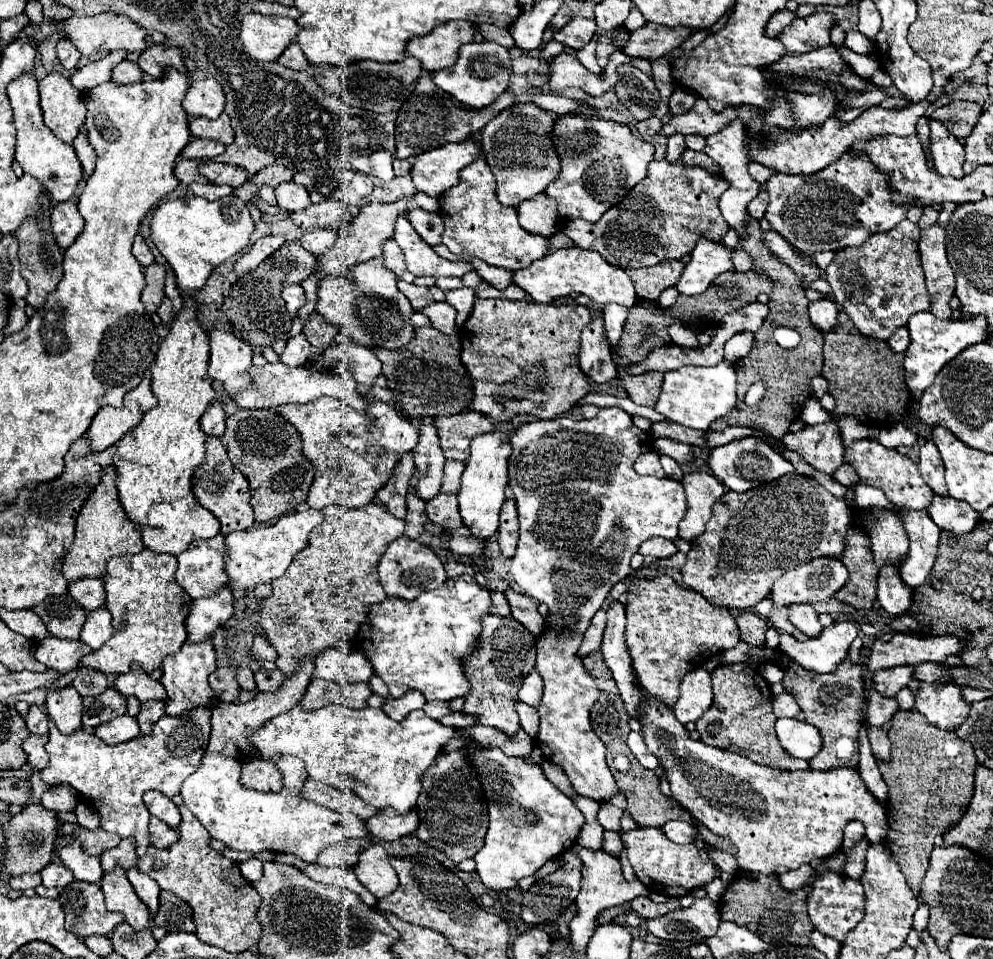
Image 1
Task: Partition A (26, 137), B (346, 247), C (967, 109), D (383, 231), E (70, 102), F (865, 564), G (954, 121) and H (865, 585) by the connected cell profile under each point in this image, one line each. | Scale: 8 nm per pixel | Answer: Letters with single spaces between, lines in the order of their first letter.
A
B D
C G
E
F H

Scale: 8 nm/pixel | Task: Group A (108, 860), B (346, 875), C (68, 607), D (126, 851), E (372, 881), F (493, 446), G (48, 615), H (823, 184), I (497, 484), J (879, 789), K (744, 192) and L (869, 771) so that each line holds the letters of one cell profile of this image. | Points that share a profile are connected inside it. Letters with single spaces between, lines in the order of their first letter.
A D
B
C G
E
F I
H
J L
K

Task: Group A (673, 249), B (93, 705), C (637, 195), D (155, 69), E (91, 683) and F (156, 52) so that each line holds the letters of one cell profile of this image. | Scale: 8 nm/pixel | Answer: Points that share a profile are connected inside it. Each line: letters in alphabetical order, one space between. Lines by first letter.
A C
B
D F
E

